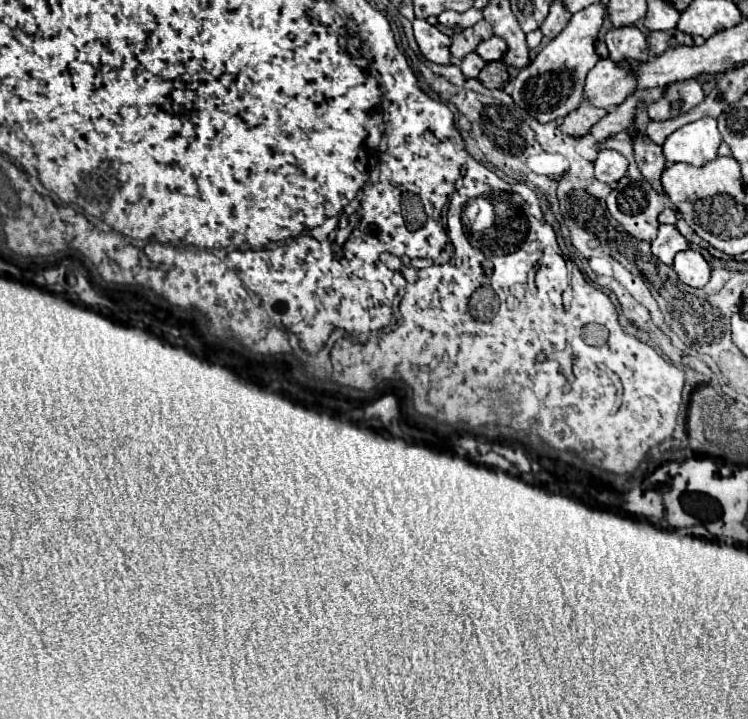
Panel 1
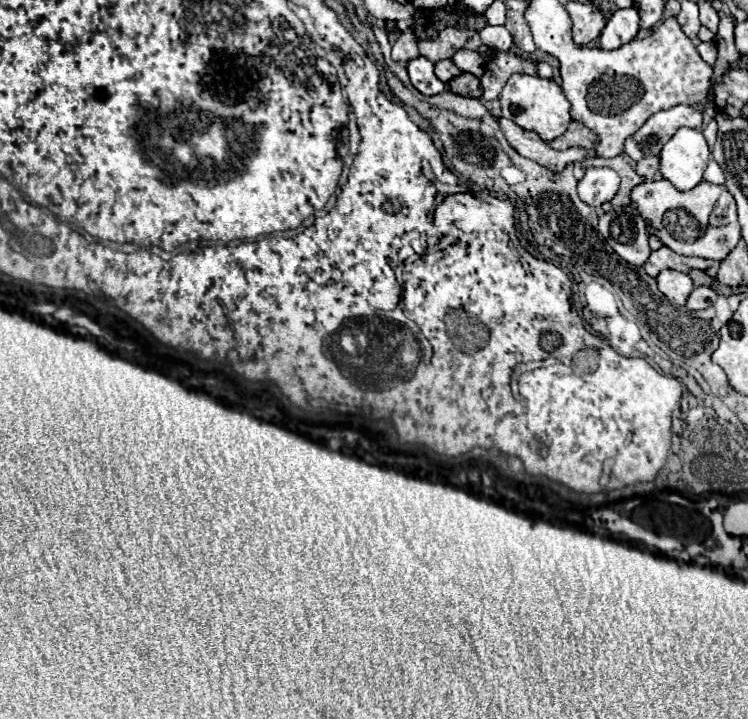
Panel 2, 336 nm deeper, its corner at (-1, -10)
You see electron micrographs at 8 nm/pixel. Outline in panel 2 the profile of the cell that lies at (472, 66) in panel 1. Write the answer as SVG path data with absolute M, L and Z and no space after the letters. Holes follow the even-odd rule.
M444 59L444 61L438 61L436 63L436 77L442 81L442 83L448 83L448 81L452 81L454 77L458 77L462 71L454 65L454 61L452 59Z

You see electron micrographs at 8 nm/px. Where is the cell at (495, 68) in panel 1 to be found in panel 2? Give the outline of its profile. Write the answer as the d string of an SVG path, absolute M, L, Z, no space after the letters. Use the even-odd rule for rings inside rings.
M462 73L456 79L452 79L450 89L462 97L482 97L482 83L478 77L470 75L470 73Z

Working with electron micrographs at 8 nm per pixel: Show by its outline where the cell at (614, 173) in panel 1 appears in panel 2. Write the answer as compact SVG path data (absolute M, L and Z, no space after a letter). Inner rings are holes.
M588 167L586 175L578 181L578 195L588 205L602 205L612 201L620 187L620 177L608 167Z

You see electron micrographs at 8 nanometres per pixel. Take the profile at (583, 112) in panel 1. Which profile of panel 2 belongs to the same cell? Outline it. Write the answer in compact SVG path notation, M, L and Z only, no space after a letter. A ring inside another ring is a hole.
M572 121L570 125L568 125L568 131L562 135L562 137L558 137L558 139L554 139L550 145L554 147L554 149L568 149L568 147L586 147L586 149L592 149L594 147L594 143L598 141L598 135L594 133L594 131L590 131L584 123L580 123L580 121Z

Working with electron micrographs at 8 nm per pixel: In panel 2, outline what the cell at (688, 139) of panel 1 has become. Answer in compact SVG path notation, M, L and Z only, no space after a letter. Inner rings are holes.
M682 127L662 147L660 173L678 191L694 189L708 167L710 149L700 129Z

